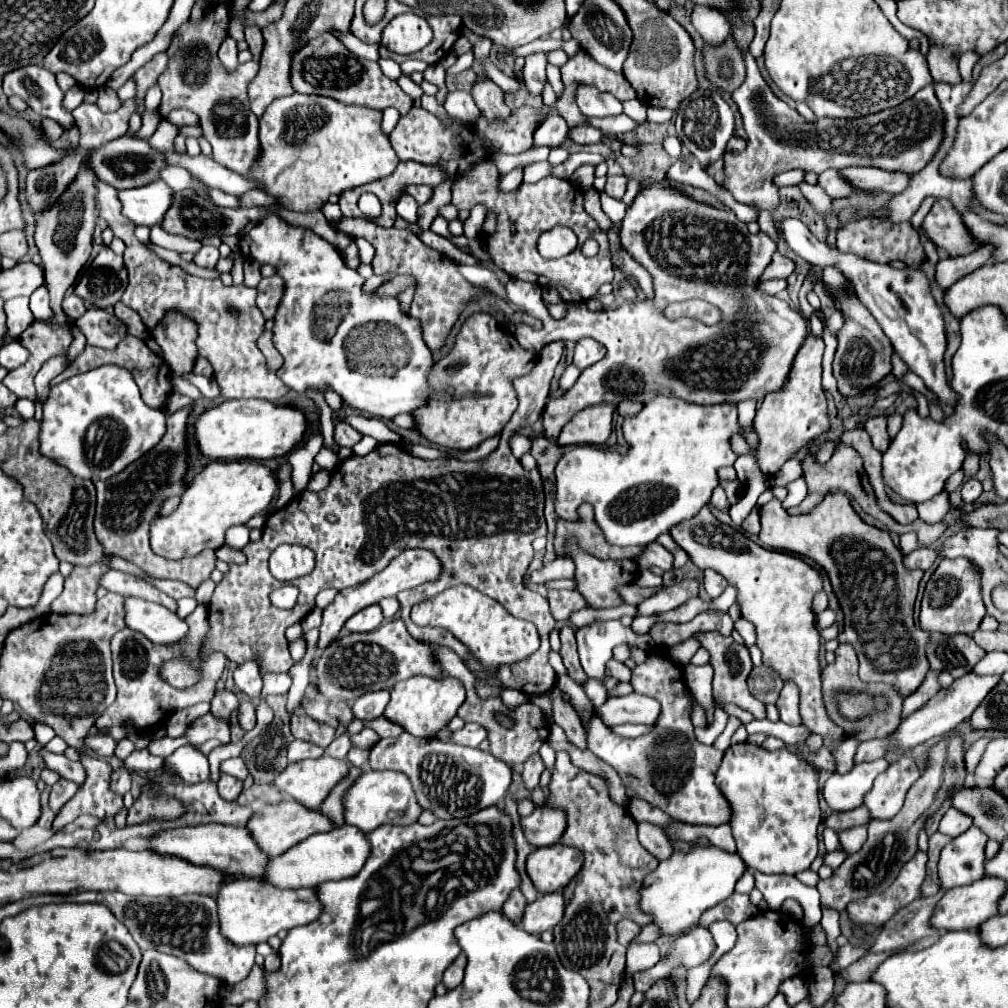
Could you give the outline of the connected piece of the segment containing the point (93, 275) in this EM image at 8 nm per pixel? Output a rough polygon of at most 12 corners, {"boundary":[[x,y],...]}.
{"boundary":[[103,246],[75,294],[111,310],[127,286],[123,256]]}

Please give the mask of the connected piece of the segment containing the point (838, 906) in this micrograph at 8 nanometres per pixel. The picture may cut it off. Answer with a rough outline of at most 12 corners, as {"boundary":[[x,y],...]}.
{"boundary":[[963,738],[929,748],[925,770],[863,848],[817,882],[823,906],[883,892],[917,854],[921,828],[963,786]]}

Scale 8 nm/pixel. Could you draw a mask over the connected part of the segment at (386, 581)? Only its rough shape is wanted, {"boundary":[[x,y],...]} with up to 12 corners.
{"boundary":[[409,548],[389,566],[341,590],[325,610],[319,652],[343,624],[383,598],[437,580],[431,550]]}

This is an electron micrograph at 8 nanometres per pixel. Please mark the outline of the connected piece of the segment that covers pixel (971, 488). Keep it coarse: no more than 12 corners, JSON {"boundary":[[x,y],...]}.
{"boundary":[[969,478],[961,488],[963,502],[975,502],[983,492],[977,478]]}

